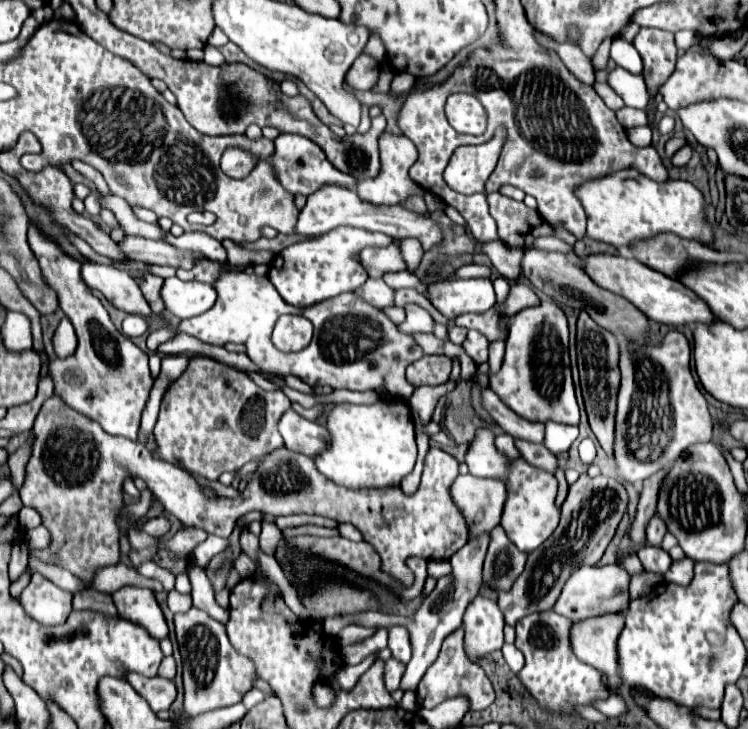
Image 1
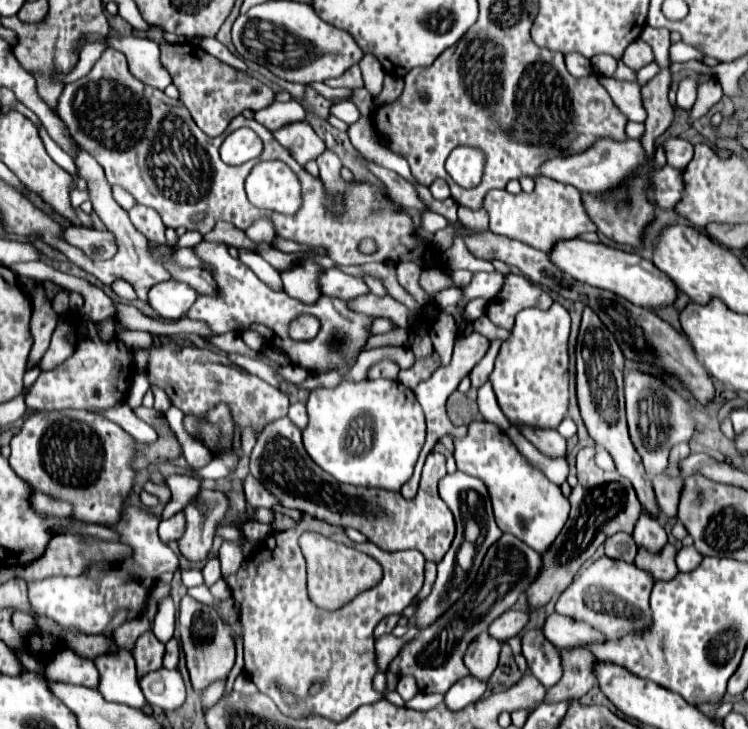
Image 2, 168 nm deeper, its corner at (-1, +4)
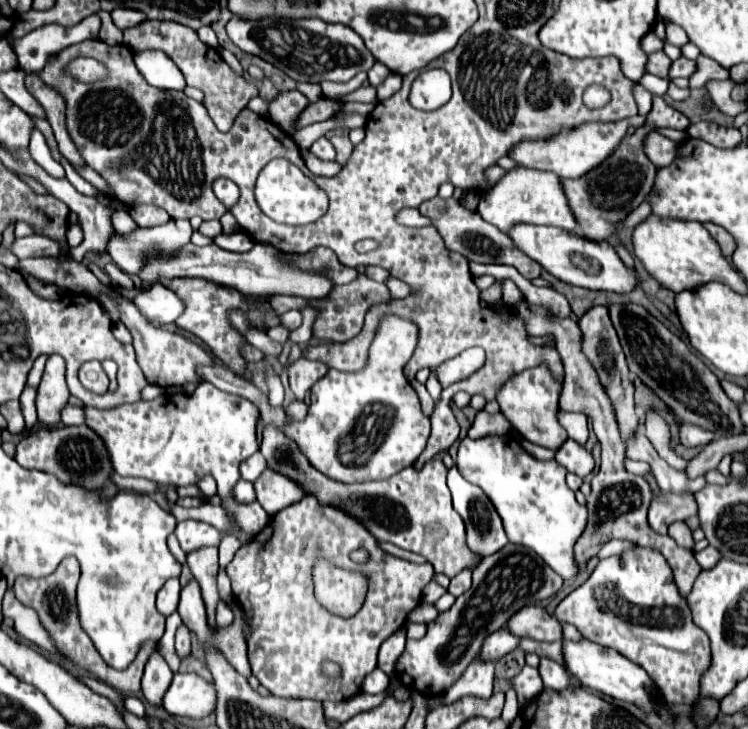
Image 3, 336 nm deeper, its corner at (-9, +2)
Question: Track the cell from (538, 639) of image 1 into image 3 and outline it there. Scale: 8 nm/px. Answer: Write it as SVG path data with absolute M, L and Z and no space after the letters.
M542 658L540 660L540 676L542 676L542 682L546 688L552 688L552 690L566 690L570 688L572 680L570 680L570 674L566 672L566 668L558 662L552 662L548 658Z

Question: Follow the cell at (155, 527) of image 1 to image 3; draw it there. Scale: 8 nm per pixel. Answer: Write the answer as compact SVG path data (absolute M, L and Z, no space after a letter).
M196 520L180 522L176 526L176 536L186 554L190 554L192 550L198 550L202 546L218 546L218 530L210 524L196 522Z

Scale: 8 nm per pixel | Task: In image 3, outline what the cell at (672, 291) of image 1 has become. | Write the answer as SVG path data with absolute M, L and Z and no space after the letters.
M516 224L508 236L514 240L514 246L522 250L528 258L538 262L546 272L556 276L562 282L584 286L590 290L606 290L606 292L630 292L632 286L638 284L636 272L628 270L614 248L604 242L586 240L574 232L552 228L552 226L532 226L532 224Z

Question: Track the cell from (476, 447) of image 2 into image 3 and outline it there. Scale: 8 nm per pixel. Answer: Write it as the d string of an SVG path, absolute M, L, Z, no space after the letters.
M484 436L478 440L464 438L458 448L456 466L468 482L480 486L490 498L512 544L534 550L564 580L578 574L574 544L584 532L588 512L576 502L574 492L566 486L568 470L564 470L554 458L536 460L510 436Z

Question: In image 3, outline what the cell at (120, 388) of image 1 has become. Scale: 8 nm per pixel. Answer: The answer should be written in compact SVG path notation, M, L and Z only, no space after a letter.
M84 362L84 364L80 366L80 370L78 370L78 378L80 378L80 384L82 384L86 390L94 392L94 394L104 394L104 392L108 392L110 380L108 380L102 364L86 364L86 362Z

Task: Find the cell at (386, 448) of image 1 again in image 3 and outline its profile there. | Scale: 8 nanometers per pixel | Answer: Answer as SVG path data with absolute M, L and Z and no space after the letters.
M384 314L370 344L366 366L356 372L330 370L320 378L312 386L312 404L304 420L290 420L282 406L270 406L262 390L226 370L220 362L198 366L196 374L200 374L202 382L216 382L216 388L256 404L264 426L276 426L292 438L308 462L324 476L344 484L386 480L412 466L430 436L430 418L422 414L414 388L402 376L402 368L414 354L416 342L418 326L410 318Z

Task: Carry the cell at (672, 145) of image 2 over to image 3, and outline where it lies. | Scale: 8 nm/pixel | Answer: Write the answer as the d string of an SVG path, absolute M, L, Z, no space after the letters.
M652 132L644 136L644 154L648 154L650 162L654 162L656 168L662 168L678 156L678 144L658 132Z

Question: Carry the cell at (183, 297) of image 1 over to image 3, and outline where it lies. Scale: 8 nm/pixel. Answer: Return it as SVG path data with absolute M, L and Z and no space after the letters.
M154 284L146 290L140 288L134 296L134 306L146 320L156 326L170 324L184 312L184 302L162 284Z

